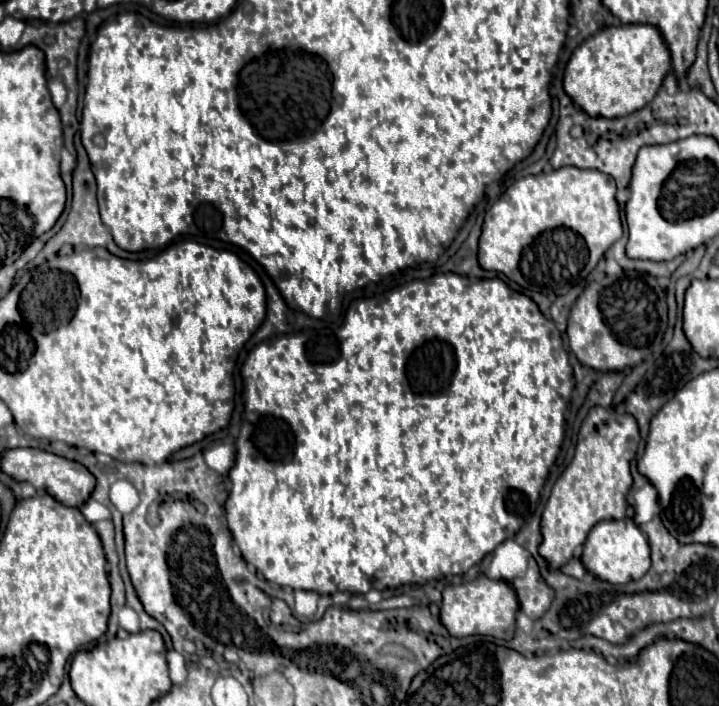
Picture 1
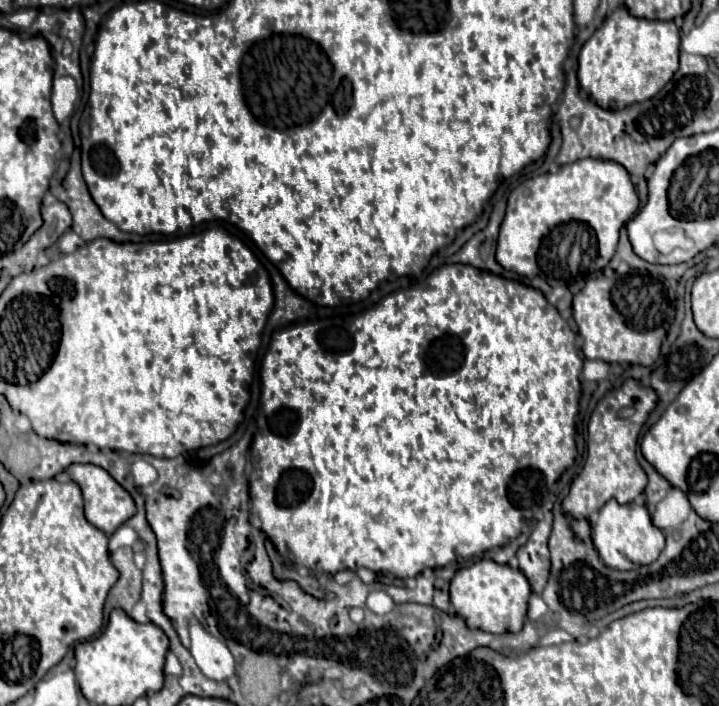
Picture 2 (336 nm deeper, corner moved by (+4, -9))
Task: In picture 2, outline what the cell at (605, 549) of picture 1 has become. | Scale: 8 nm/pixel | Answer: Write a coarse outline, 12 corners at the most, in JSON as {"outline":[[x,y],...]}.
{"outline":[[610,500],[592,542],[606,566],[656,562],[666,540],[646,506]]}

